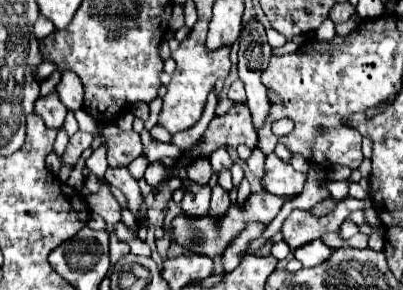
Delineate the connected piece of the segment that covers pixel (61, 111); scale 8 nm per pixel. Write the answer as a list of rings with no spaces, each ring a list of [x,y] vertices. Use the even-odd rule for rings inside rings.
[[[52,91],[46,97],[38,97],[38,101],[34,105],[34,113],[44,119],[46,127],[60,129],[64,123],[64,117],[66,117],[66,107],[60,103],[56,91]]]

